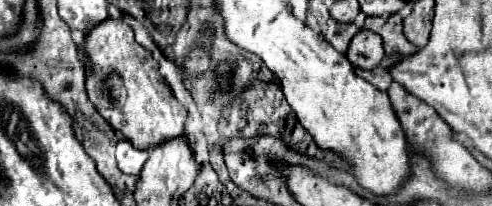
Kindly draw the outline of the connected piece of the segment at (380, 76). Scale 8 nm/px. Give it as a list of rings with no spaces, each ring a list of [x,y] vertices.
[[[388,55],[376,69],[370,69],[370,71],[362,71],[360,67],[354,67],[354,69],[356,69],[356,73],[358,73],[360,77],[368,79],[368,83],[372,83],[374,87],[386,91],[386,89],[390,87],[390,83],[392,83],[388,71],[390,71],[390,67],[392,67],[394,63],[398,63],[400,59],[402,59],[402,55]]]

